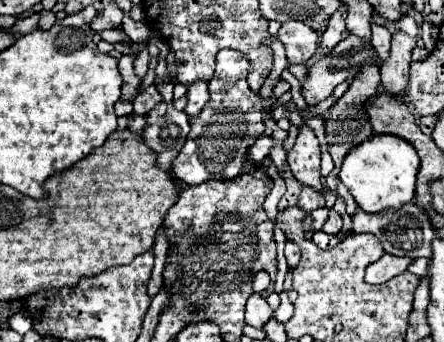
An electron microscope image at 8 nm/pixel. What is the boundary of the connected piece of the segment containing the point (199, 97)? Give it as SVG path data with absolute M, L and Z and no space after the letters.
M196 82L188 88L188 106L184 108L184 112L188 114L188 118L196 118L196 114L200 114L200 110L204 108L204 104L208 102L208 84L204 82Z

